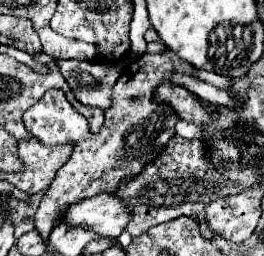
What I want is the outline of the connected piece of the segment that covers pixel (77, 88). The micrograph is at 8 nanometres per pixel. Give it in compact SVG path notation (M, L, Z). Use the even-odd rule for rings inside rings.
M44 52L34 55L33 59L42 64L57 63L63 79L79 103L99 107L103 111L111 107L111 89L121 75L115 65L101 65L79 59L55 59Z

